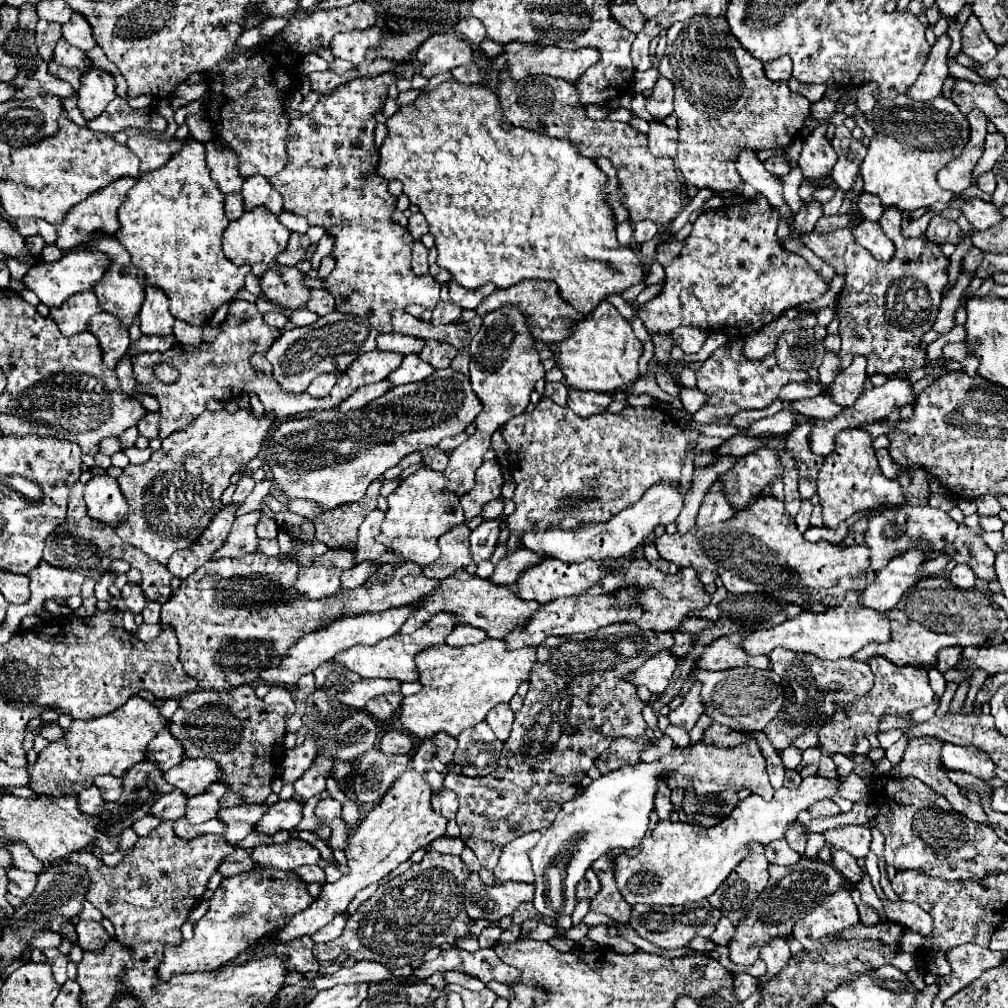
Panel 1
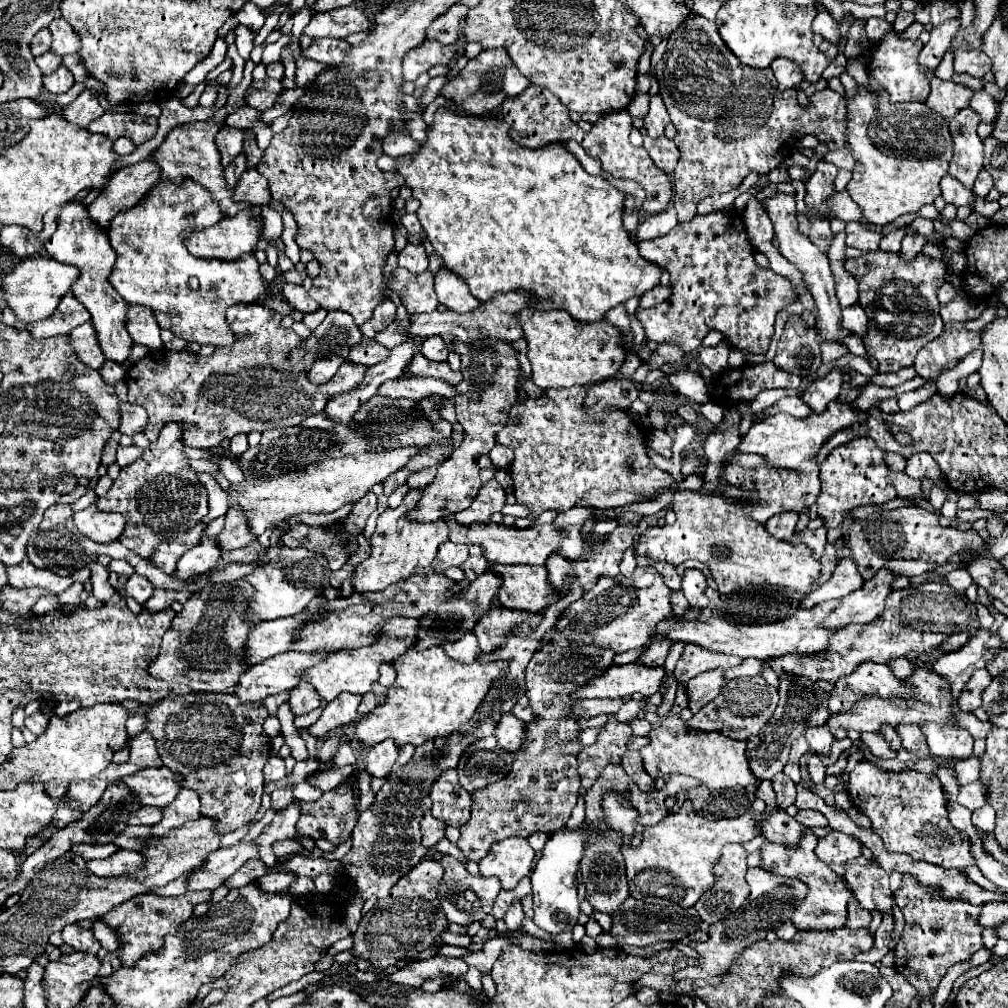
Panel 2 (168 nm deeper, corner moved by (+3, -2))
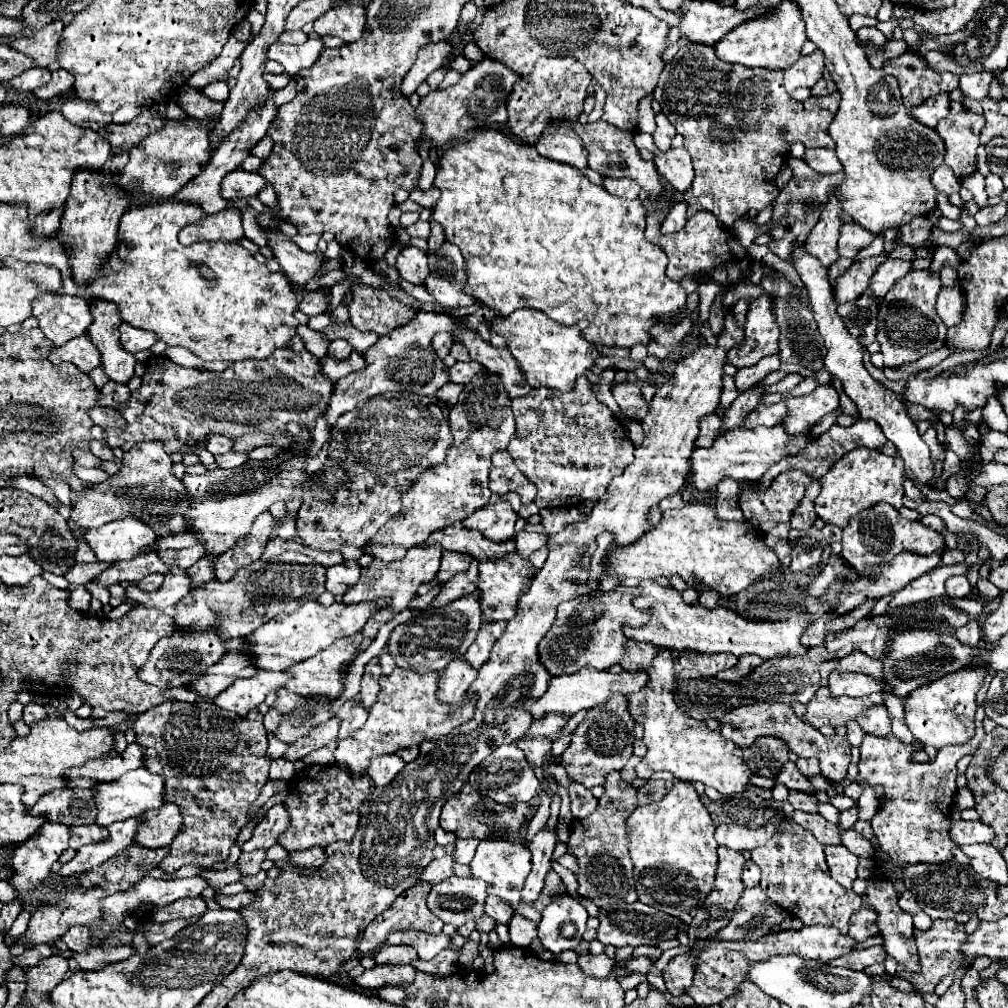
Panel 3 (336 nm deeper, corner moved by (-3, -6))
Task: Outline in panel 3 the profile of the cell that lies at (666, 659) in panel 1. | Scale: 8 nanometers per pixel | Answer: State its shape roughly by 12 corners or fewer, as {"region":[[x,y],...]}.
{"region":[[580,668],[550,680],[524,710],[538,720],[564,718],[602,704],[634,694],[644,674]]}

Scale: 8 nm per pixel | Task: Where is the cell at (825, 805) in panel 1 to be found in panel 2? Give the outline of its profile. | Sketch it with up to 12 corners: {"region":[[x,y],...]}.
{"region":[[798,810],[796,820],[804,826],[828,826],[818,810]]}

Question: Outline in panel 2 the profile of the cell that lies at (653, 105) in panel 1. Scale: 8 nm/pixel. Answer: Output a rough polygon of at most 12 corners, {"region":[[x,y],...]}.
{"region":[[662,94],[650,98],[644,128],[652,138],[664,134],[670,124]]}

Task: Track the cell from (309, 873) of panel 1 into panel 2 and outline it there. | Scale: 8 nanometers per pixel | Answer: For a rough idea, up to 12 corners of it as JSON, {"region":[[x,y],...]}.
{"region":[[272,872],[258,878],[264,892],[282,892],[298,876]]}

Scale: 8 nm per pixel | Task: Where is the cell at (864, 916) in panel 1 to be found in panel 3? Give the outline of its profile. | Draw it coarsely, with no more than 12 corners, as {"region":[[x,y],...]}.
{"region":[[862,906],[850,918],[848,936],[862,942],[880,934],[876,912]]}

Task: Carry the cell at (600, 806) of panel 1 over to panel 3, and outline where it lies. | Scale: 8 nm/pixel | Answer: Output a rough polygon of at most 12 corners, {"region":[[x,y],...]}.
{"region":[[572,896],[542,910],[538,938],[560,954],[582,940],[588,912]]}

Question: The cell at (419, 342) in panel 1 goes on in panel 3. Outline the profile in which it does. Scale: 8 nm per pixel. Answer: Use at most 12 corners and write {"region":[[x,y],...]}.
{"region":[[352,352],[346,360],[320,358],[320,370],[332,382],[360,370],[364,358]]}

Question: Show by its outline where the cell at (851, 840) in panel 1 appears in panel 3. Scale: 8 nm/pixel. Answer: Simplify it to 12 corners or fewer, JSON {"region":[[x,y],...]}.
{"region":[[826,846],[830,876],[852,890],[858,856],[848,848]]}

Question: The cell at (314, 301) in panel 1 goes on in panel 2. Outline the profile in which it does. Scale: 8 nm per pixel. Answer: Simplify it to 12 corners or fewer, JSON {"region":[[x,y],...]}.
{"region":[[284,284],[288,304],[300,312],[316,312],[304,286]]}

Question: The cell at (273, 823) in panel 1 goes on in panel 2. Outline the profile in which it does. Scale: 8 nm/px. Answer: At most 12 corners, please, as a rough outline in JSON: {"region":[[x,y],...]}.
{"region":[[256,840],[218,848],[188,878],[188,890],[214,890],[252,858]]}

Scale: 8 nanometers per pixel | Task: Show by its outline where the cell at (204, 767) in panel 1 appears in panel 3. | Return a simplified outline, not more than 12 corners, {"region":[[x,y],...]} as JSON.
{"region":[[144,768],[92,788],[96,824],[164,804],[164,780]]}

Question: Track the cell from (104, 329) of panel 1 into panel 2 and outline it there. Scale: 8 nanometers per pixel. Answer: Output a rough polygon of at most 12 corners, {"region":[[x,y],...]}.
{"region":[[84,322],[72,336],[78,358],[100,370],[100,350],[92,322]]}

